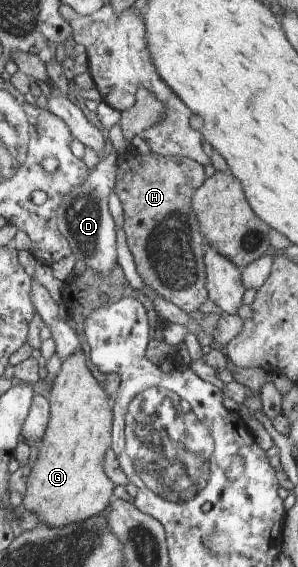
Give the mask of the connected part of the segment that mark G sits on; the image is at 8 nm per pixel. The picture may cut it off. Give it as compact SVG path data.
M76 349L61 363L50 393L50 425L27 481L22 509L32 511L50 527L86 521L108 510L114 483L106 472L112 411L108 391L88 369L86 352Z

